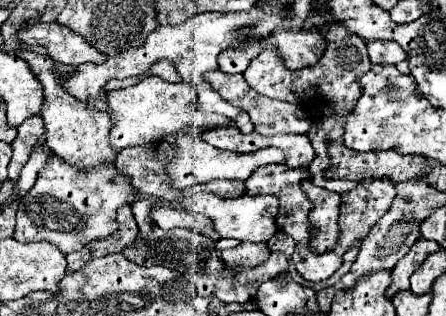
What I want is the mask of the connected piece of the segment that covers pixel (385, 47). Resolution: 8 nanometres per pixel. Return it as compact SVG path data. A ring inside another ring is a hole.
M367 41L371 63L379 65L397 65L407 59L407 53L395 41Z

